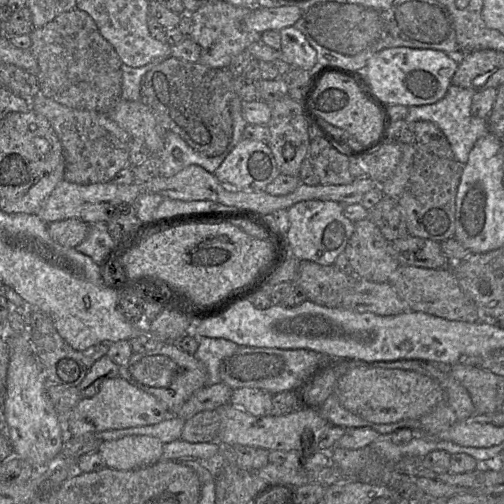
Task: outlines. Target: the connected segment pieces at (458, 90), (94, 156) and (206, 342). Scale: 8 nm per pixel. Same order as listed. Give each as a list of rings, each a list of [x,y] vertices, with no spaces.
[[[451,84],[445,96],[439,101],[428,105],[408,107],[408,114],[404,120],[410,124],[416,121],[430,121],[436,124],[450,144],[453,159],[465,165],[475,142],[489,133],[487,119],[475,117],[471,113],[472,99],[475,93],[471,89]]]
[[[41,93],[30,100],[30,108],[49,121],[62,145],[65,181],[79,185],[110,182],[120,170],[129,165],[133,138],[108,115],[72,109]]]
[[[198,338],[198,349],[193,355],[201,361],[208,372],[206,386],[222,382],[220,376],[220,364],[222,360],[235,352],[239,345],[223,338]]]

